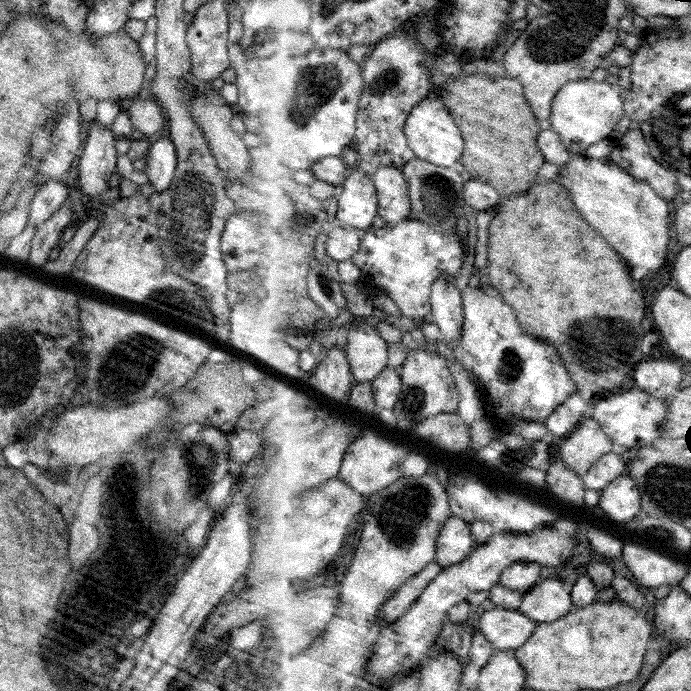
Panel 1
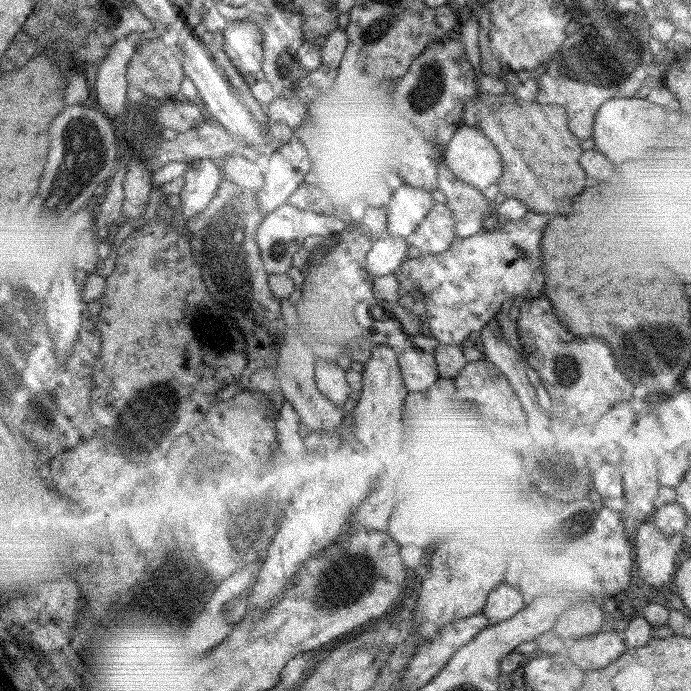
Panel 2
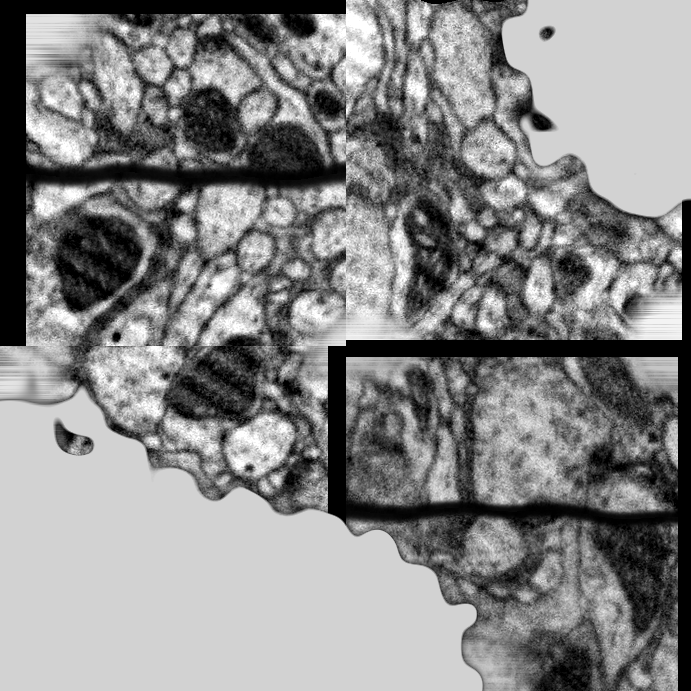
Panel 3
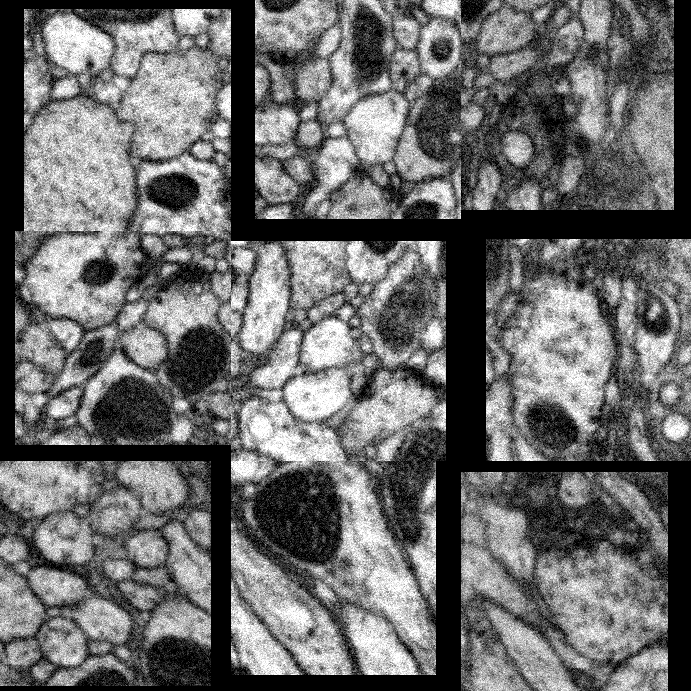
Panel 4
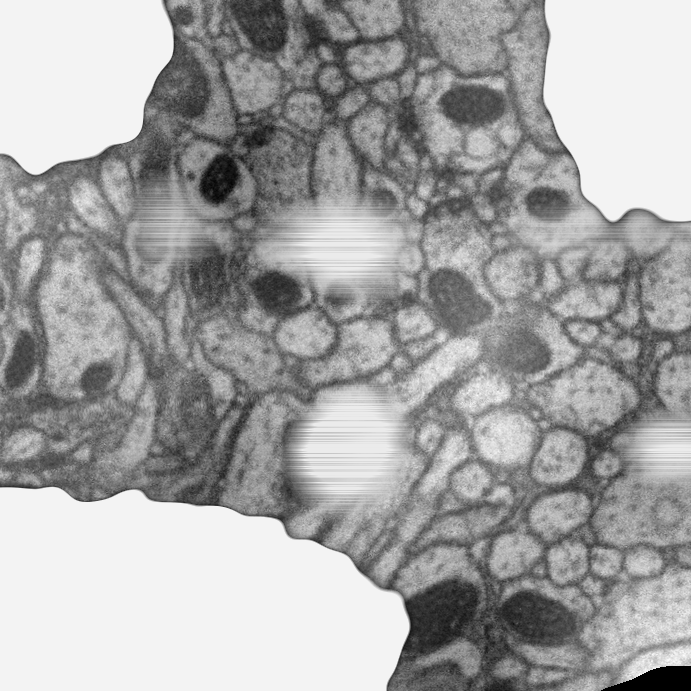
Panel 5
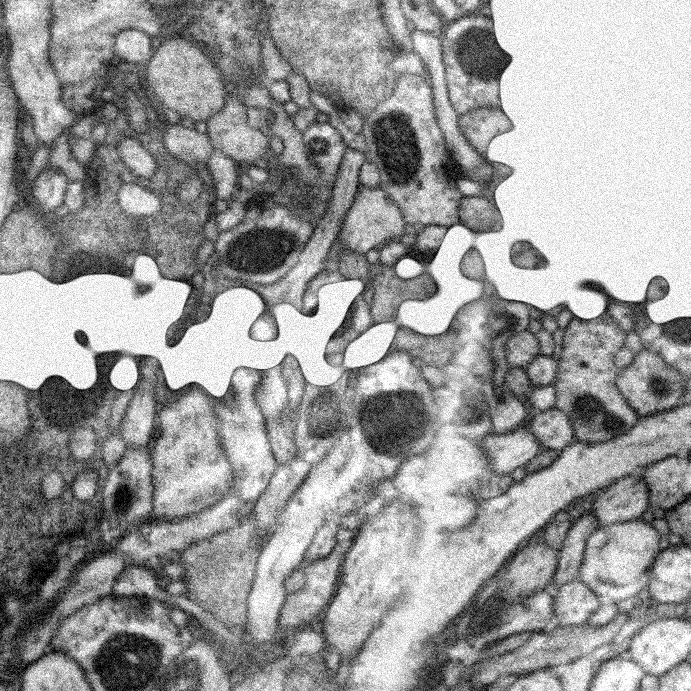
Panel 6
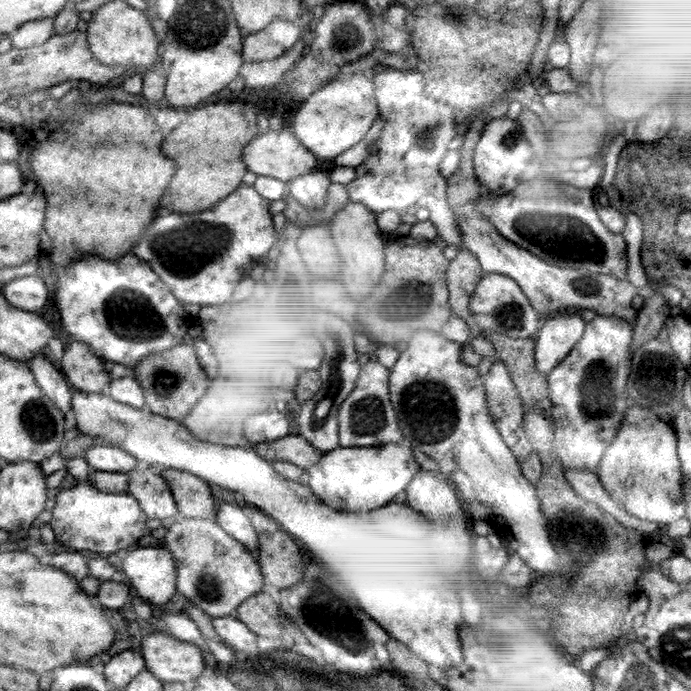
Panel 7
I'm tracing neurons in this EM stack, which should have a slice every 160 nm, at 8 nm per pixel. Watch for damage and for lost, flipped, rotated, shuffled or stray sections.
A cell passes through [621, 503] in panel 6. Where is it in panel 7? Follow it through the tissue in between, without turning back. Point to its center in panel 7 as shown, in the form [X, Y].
[194, 499]

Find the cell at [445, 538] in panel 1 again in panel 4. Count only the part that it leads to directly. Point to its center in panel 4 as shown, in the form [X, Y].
[148, 549]

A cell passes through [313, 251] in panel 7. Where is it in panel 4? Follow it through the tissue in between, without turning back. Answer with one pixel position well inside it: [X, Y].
[273, 184]

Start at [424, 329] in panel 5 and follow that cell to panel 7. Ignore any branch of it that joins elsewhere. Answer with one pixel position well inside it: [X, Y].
[262, 428]

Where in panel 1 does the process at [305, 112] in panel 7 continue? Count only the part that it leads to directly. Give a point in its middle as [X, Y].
[433, 136]

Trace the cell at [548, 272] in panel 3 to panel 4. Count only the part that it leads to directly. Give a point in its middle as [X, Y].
[489, 178]

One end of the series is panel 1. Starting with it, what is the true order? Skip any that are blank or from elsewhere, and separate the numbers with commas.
1, 2, 3, 4, 5, 6, 7

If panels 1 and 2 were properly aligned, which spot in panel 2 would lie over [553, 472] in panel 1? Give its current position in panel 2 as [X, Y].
[623, 465]

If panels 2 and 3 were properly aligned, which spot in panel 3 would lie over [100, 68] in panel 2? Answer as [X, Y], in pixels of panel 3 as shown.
[425, 158]

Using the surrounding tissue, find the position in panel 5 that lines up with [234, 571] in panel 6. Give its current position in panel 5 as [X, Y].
[127, 453]

